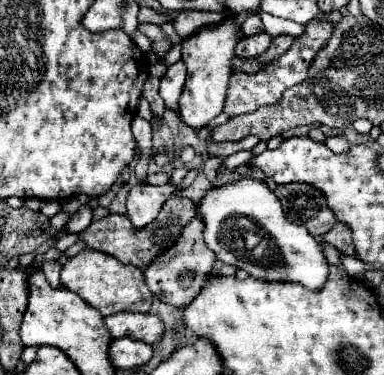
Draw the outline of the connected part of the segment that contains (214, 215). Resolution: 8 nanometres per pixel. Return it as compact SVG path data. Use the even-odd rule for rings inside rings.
M243 177L239 181L209 189L197 205L197 215L203 219L203 233L207 247L217 255L219 261L237 265L249 271L257 279L285 279L305 285L307 289L319 289L327 279L327 259L323 257L321 243L317 243L305 227L289 223L283 215L283 207L277 195L267 187L265 181ZM247 233L261 233L279 249L281 259L261 265L247 255Z

